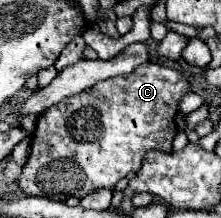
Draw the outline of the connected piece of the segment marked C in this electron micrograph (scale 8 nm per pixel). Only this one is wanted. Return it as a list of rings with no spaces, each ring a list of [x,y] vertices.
[[[147,62],[127,76],[107,78],[95,84],[89,92],[81,92],[47,108],[37,120],[37,128],[31,140],[31,154],[19,176],[19,186],[31,196],[43,196],[59,202],[65,202],[65,198],[71,196],[81,200],[99,188],[113,190],[121,178],[139,170],[145,152],[153,148],[163,152],[171,150],[173,138],[177,134],[177,106],[187,92],[191,92],[191,84],[181,72],[155,62]]]

